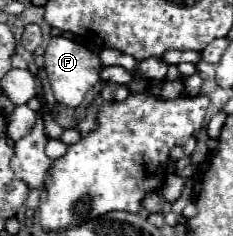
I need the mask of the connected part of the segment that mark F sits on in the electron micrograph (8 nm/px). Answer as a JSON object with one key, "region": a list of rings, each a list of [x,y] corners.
{"region":[[[57,36],[51,38],[47,50],[45,50],[45,70],[49,74],[51,80],[51,88],[53,88],[53,96],[59,104],[63,106],[81,106],[85,100],[85,94],[99,82],[99,72],[101,72],[101,60],[95,52],[91,52],[89,48],[85,48],[83,44]]]}

